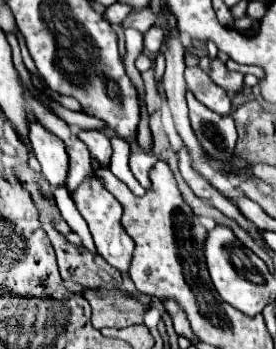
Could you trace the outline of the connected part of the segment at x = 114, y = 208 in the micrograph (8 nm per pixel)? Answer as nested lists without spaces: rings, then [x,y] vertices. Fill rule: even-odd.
[[[95,177],[91,181],[85,181],[83,185],[79,185],[79,189],[71,197],[73,197],[79,213],[83,215],[83,219],[87,221],[87,225],[91,229],[97,253],[111,267],[115,267],[119,271],[129,271],[129,267],[131,267],[131,253],[133,253],[133,241],[127,235],[125,227],[121,225],[121,215],[123,215],[121,203]]]

